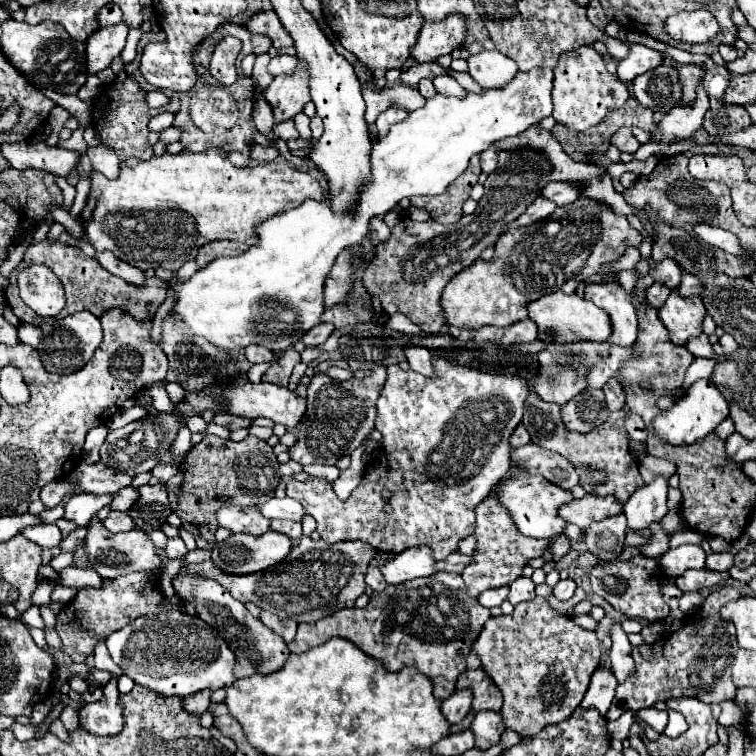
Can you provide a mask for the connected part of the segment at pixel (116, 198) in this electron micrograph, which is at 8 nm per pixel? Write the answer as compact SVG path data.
M212 147L202 153L192 153L184 149L178 155L164 153L162 157L152 157L150 161L122 161L118 179L106 179L102 173L94 171L92 189L80 219L94 249L112 251L116 257L142 271L148 267L158 269L160 265L164 269L176 271L186 261L196 257L196 249L210 241L232 239L246 245L258 243L254 233L256 225L282 211L302 205L302 201L306 201L308 197L316 201L326 201L320 183L310 173L290 167L288 163L270 161L238 169L230 163L226 151L220 147Z

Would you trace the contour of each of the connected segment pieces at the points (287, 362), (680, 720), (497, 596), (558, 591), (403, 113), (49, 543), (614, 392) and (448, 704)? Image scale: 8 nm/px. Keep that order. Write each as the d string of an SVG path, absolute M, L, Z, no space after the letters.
M288 347L286 353L280 357L278 363L274 363L262 377L262 381L270 381L274 385L288 385L288 379L290 379L290 373L294 369L294 365L300 361L300 355Z
M669 710L668 714L669 722L664 730L664 733L671 738L677 738L688 729L688 724L681 713Z
M498 587L498 589L488 589L484 591L480 597L478 597L478 603L482 607L500 607L502 601L506 601L506 595L508 595L508 587Z
M566 579L566 581L558 581L558 585L554 587L554 597L560 599L560 601L566 601L574 595L576 591L576 583L572 579Z
M390 107L390 109L386 109L386 111L378 117L378 121L376 121L378 137L386 137L386 133L390 131L390 127L392 127L394 123L404 121L406 117L408 117L408 111L406 111L406 109L398 109L398 107Z
M39 524L30 526L25 528L21 533L27 539L42 548L51 549L58 546L58 541L62 540L61 531L55 524Z
M612 377L604 387L602 391L606 393L606 405L610 411L620 411L624 409L626 405L626 393L622 389L622 385L616 381L616 377Z
M456 691L450 699L442 701L442 713L452 725L458 725L470 713L470 703L472 703L470 691Z

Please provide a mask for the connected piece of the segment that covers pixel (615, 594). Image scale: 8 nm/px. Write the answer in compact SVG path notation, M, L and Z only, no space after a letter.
M636 555L630 561L600 563L592 569L590 583L596 595L606 599L616 611L622 611L626 617L654 623L666 619L670 613L670 607L662 599L662 571L656 559Z

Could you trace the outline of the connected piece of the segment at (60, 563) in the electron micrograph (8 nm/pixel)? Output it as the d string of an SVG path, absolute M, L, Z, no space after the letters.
M73 552L61 553L53 558L52 561L50 561L52 569L54 569L54 571L62 571L62 569L66 569L66 567L74 567L73 554Z

